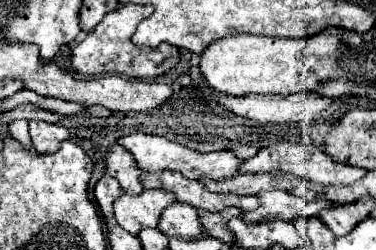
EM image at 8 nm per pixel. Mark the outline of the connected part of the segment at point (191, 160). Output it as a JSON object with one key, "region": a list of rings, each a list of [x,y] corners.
{"region":[[[132,132],[132,134],[124,134],[118,138],[118,144],[124,146],[136,160],[140,170],[174,170],[180,172],[182,176],[190,178],[190,180],[198,180],[202,174],[210,176],[210,178],[228,178],[238,174],[238,166],[242,164],[242,160],[238,160],[230,150],[222,150],[222,152],[196,152],[190,150],[178,142],[172,142],[164,136],[156,136],[156,134],[146,134],[146,132]]]}

